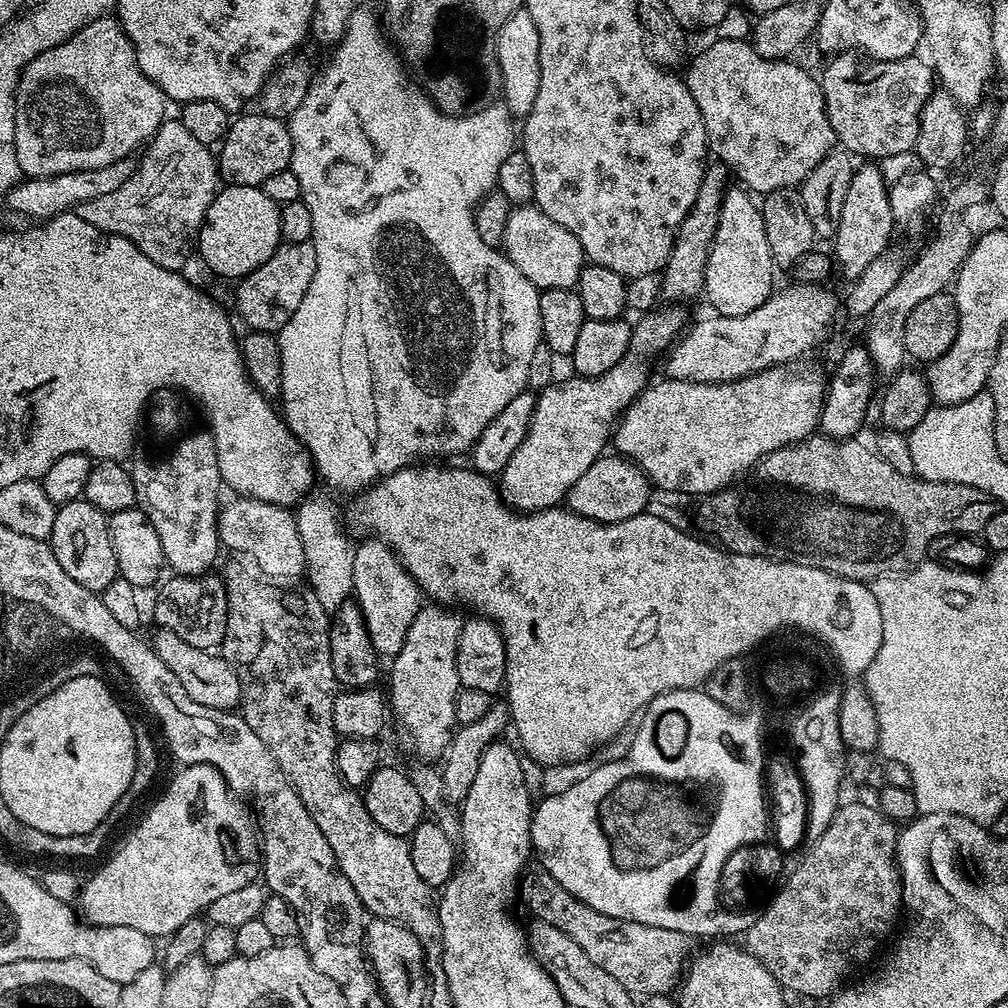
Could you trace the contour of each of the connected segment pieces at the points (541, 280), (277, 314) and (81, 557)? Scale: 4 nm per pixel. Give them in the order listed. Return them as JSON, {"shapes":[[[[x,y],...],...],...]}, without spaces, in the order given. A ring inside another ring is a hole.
{"shapes":[[[[521,204],[513,207],[506,222],[506,230],[502,251],[508,261],[518,266],[520,273],[535,288],[576,288],[580,275],[586,266],[586,257],[578,238],[566,230],[566,226],[558,226],[554,218],[550,218],[541,208],[532,204]]],[[[311,240],[306,242],[294,242],[293,244],[284,242],[276,249],[276,252],[258,266],[248,276],[239,277],[236,288],[236,312],[244,319],[245,329],[253,332],[279,333],[281,328],[290,322],[294,310],[298,310],[298,305],[302,302],[302,297],[306,295],[306,290],[310,290],[310,278],[314,278],[314,266],[316,265],[316,255]]],[[[81,498],[57,507],[50,543],[54,558],[58,558],[62,570],[66,570],[66,574],[70,574],[74,582],[86,586],[86,590],[102,593],[106,586],[110,586],[110,582],[116,580],[118,573],[114,546],[110,542],[108,516],[90,501]]]]}

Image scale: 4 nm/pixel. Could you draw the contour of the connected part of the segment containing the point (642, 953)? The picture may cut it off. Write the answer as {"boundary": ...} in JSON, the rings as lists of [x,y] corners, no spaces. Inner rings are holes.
{"boundary":[[[528,870],[521,875],[518,896],[521,901],[524,899],[525,906],[533,912],[531,915],[535,919],[550,922],[550,926],[570,934],[570,938],[586,950],[586,955],[596,965],[602,966],[602,970],[612,975],[621,986],[626,986],[633,996],[667,996],[677,991],[693,955],[693,937],[678,930],[662,930],[662,926],[646,926],[642,922],[610,918],[610,914],[602,914],[594,910],[594,906],[586,906],[586,902],[574,898],[574,894],[570,894],[549,872],[543,870]]]}

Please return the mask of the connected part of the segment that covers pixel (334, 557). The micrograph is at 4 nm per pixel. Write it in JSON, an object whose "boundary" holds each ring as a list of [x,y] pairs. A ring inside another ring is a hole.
{"boundary":[[[309,495],[301,499],[294,512],[298,534],[302,538],[302,554],[306,569],[306,581],[311,595],[322,602],[324,611],[335,614],[349,597],[354,586],[354,554],[357,545],[346,533],[340,532],[340,520],[336,517],[336,504],[328,496]]]}

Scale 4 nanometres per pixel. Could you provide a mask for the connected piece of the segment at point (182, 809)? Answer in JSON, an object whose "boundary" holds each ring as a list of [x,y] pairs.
{"boundary":[[[189,764],[179,770],[165,786],[164,793],[149,806],[140,825],[121,842],[120,849],[89,880],[83,881],[78,912],[87,923],[130,926],[153,938],[169,938],[188,919],[199,917],[202,910],[207,910],[210,902],[253,883],[261,875],[258,829],[249,805],[228,789],[214,766]]]}

